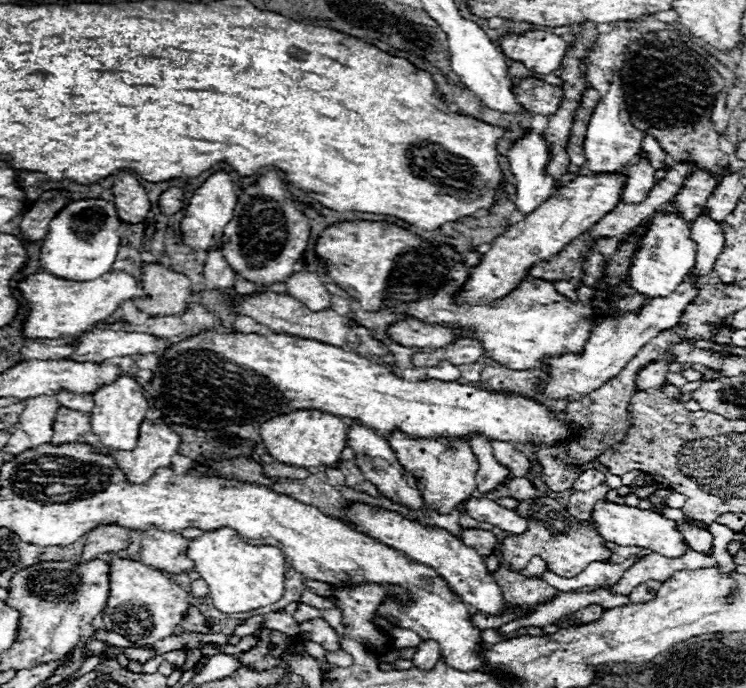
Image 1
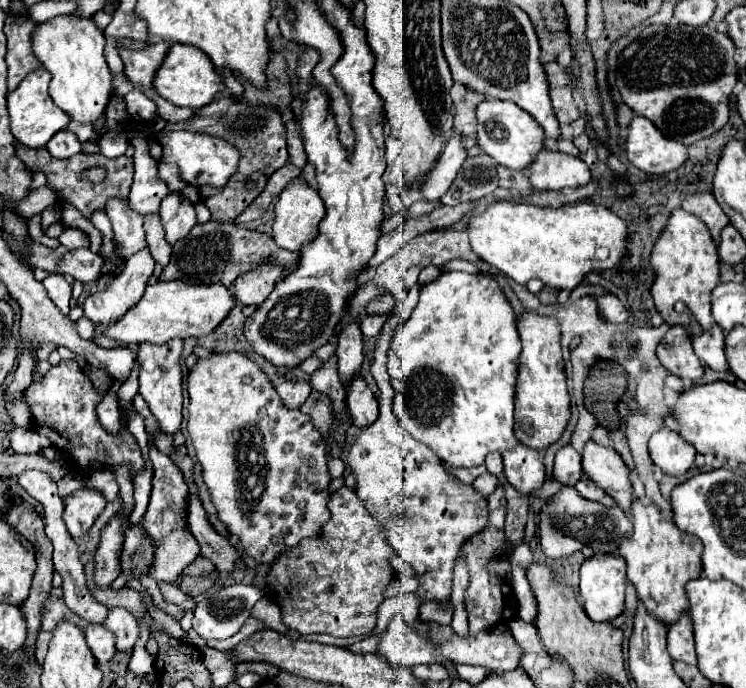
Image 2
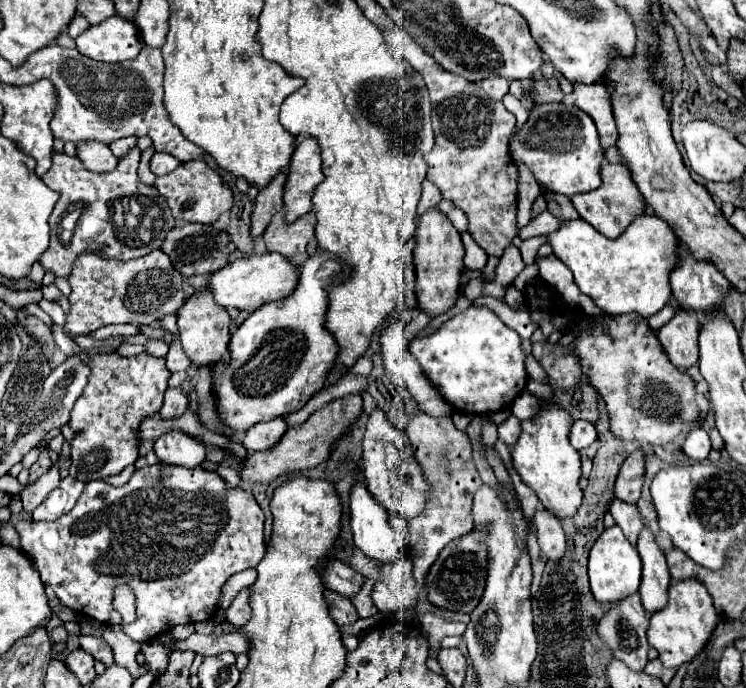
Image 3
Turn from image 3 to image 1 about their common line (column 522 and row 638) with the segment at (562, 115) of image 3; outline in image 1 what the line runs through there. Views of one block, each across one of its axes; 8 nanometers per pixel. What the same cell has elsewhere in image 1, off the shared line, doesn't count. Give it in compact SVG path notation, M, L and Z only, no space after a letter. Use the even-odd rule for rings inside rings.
M108 554L106 560L110 562L110 596L108 596L106 608L102 612L104 628L128 638L130 642L134 642L138 646L154 646L158 640L172 636L174 630L178 628L178 624L182 624L182 620L190 608L188 594L178 584L170 582L168 576L164 576L162 572L158 572L154 568L144 566L142 562L124 560L118 554Z

